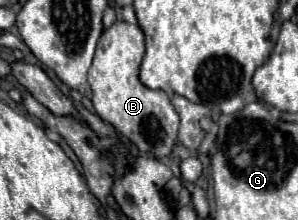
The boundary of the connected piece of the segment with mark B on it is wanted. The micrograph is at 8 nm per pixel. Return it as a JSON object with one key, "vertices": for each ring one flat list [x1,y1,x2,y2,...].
{"vertices":[[116,21,98,41,94,63,88,73,92,87,94,111,108,121,118,133,128,137,140,153,164,159,170,155,178,139,178,113,164,91,148,89,138,79,138,69,144,57,144,35,138,25]]}

